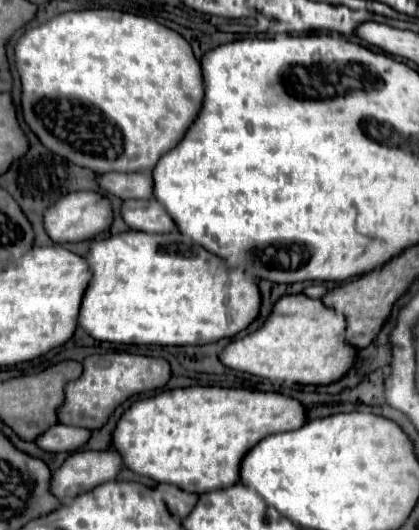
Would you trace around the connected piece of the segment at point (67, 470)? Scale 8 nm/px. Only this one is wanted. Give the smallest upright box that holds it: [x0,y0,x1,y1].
[53,451,123,503]

